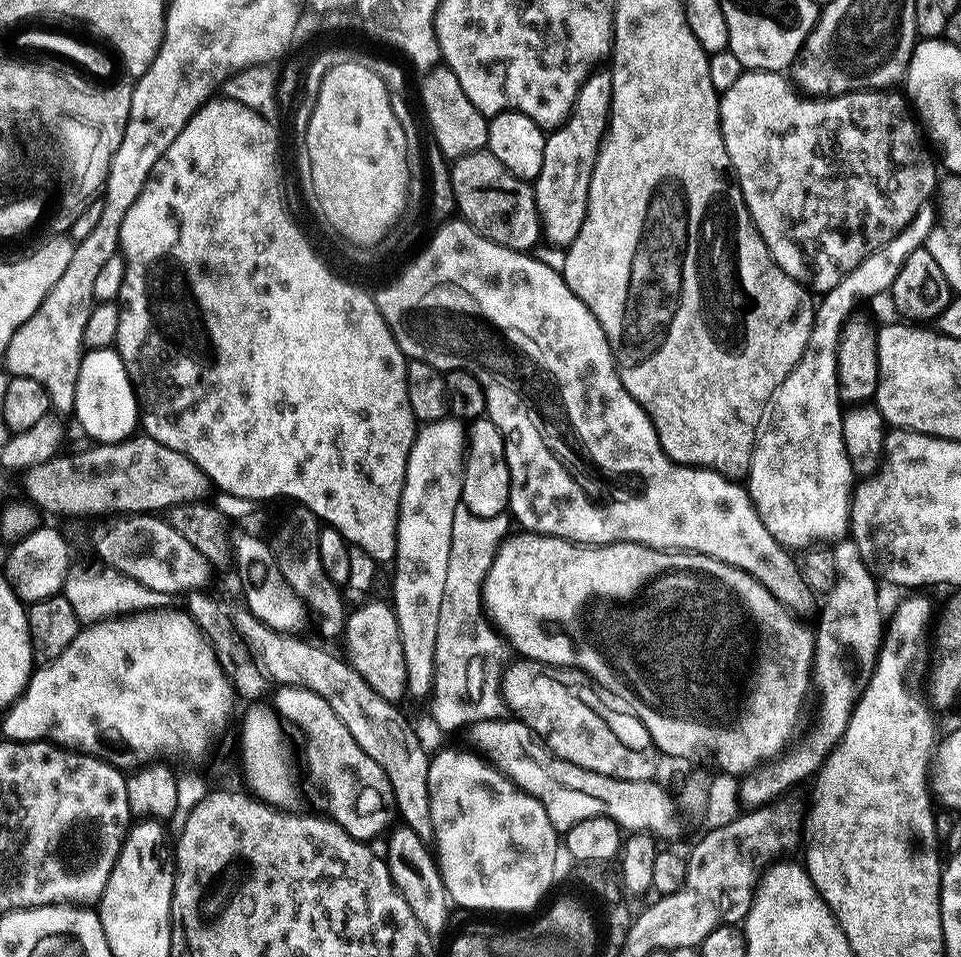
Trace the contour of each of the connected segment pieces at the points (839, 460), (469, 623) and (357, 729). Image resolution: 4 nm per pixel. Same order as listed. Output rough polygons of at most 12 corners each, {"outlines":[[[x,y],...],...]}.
{"outlines":[[[923,204],[816,304],[746,487],[789,550],[849,535],[836,353],[856,300],[925,247]],[[454,510],[430,701],[458,730],[462,672],[490,642],[482,589],[510,520]],[[240,606],[269,681],[330,706],[382,766],[403,827],[432,840],[429,749],[343,655]]]}

